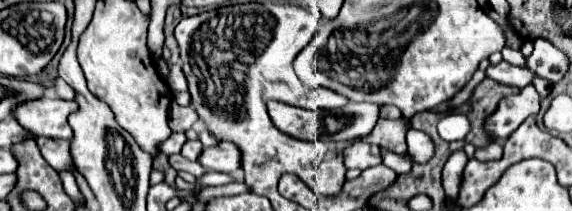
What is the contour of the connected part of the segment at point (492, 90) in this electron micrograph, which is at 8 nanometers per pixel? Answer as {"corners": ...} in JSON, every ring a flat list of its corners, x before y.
{"corners":[[484,79,472,93,472,97,454,109,454,113,464,113,470,121,470,133,466,137,468,143,474,143,476,147,484,147,488,145,492,139,482,131,482,121,484,117,488,117,500,99,512,95,512,93,518,93,520,89,518,87,510,87,510,85,500,85,492,79]]}

